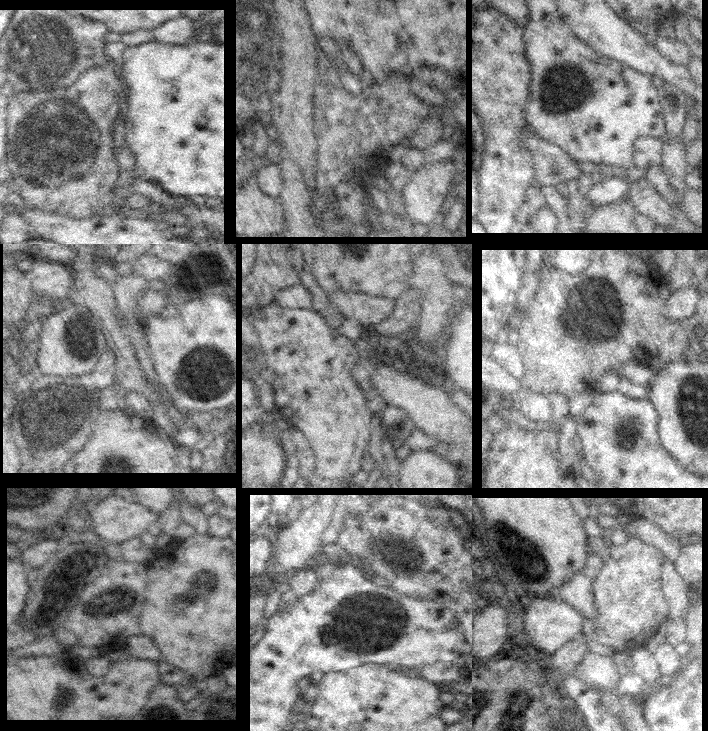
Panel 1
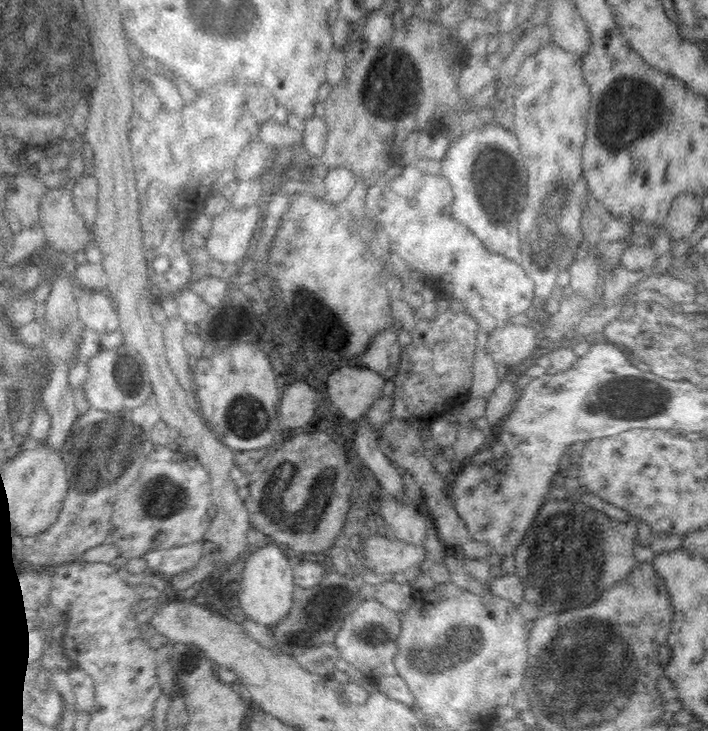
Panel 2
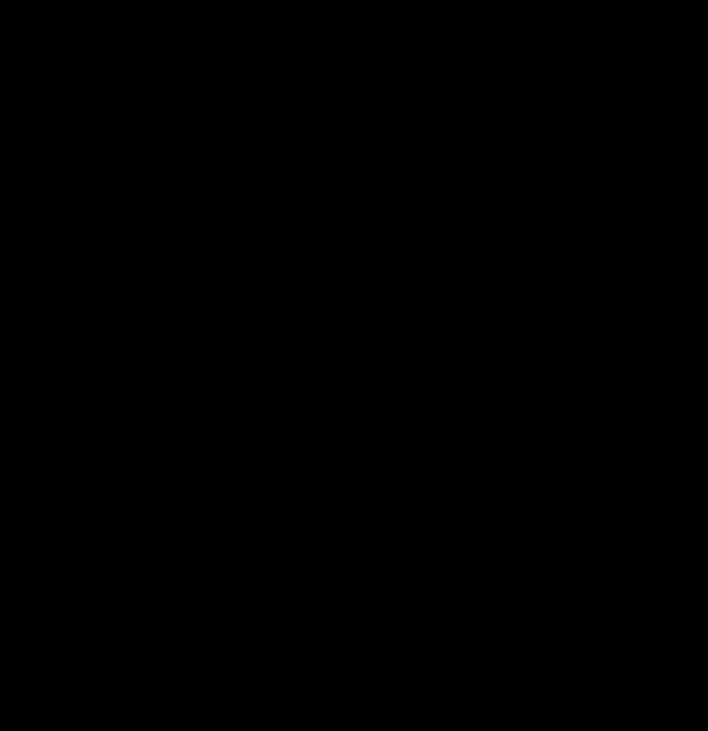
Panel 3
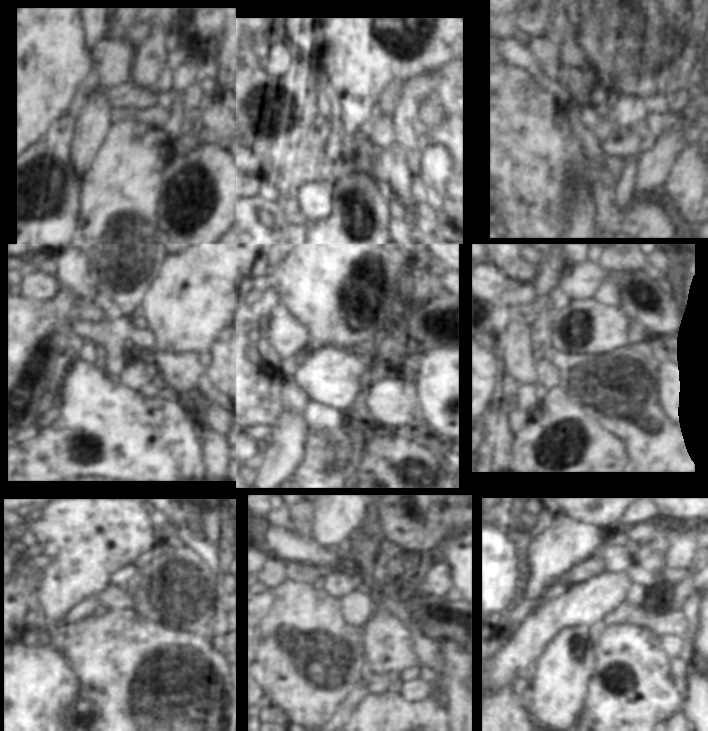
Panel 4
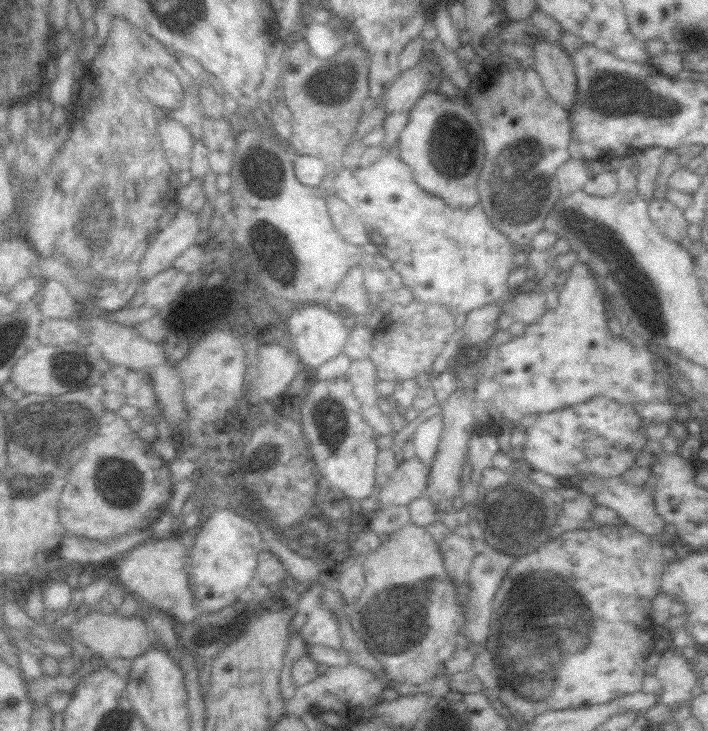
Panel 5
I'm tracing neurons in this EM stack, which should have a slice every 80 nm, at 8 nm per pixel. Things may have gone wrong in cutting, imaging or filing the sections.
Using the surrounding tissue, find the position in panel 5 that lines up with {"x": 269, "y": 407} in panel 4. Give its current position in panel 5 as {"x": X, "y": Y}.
{"x": 379, "y": 363}

